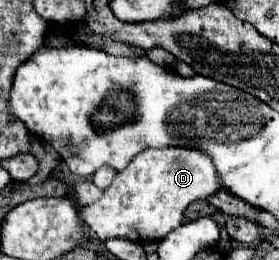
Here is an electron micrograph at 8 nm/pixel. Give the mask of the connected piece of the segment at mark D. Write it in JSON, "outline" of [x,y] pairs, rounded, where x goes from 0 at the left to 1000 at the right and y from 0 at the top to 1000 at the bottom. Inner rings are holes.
{"outline":[[[656,565],[534,573],[505,581],[505,596],[491,596],[448,658],[419,665],[398,719],[376,727],[376,750],[355,773],[290,804],[290,842],[355,927],[384,927],[398,912],[470,919],[470,888],[484,888],[505,927],[577,927],[613,881],[634,881],[656,858],[656,819],[685,773],[735,765],[785,727],[792,712],[778,704],[778,658],[763,642],[763,619],[735,588]]]}

